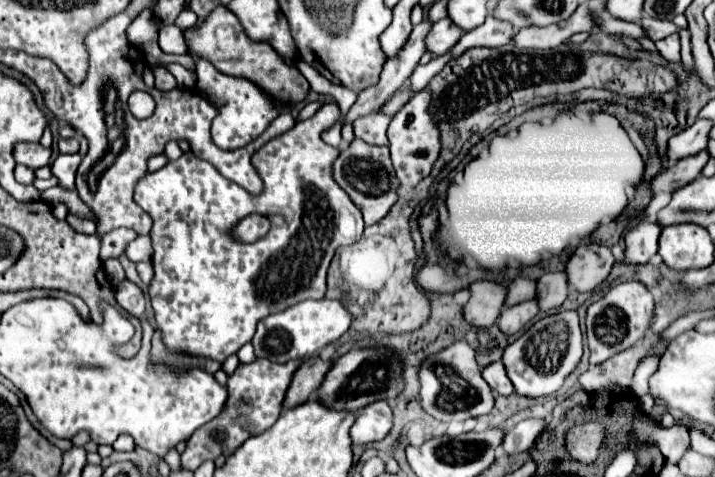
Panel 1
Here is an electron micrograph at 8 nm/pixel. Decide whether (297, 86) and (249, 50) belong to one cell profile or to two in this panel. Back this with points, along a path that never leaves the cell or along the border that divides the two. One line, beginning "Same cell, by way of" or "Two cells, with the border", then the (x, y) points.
Same cell, by way of (283, 72)

